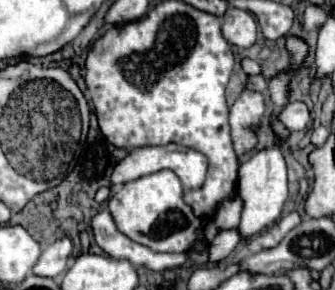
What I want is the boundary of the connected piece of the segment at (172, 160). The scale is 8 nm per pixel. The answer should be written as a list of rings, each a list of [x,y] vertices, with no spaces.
[[[170,143],[170,145],[158,145],[158,147],[138,147],[138,149],[132,149],[126,155],[126,159],[122,159],[122,163],[118,163],[118,167],[114,167],[114,173],[112,173],[110,181],[112,181],[112,185],[128,183],[128,181],[134,181],[138,177],[156,173],[160,169],[170,169],[180,177],[180,181],[182,181],[182,185],[186,189],[196,189],[196,187],[200,187],[204,183],[206,167],[208,167],[206,157],[202,153],[198,153],[198,151],[194,151],[194,149],[184,147],[184,145]]]

